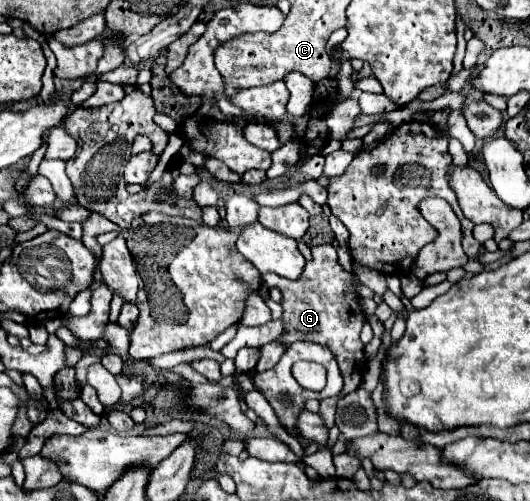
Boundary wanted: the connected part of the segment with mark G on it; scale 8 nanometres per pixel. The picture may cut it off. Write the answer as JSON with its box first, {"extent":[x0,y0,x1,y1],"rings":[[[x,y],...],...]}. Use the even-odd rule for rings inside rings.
{"extent":[256,244,364,428],"rings":[[[330,244],[324,246],[314,246],[312,248],[312,260],[306,262],[304,268],[304,276],[300,280],[286,280],[280,278],[276,274],[264,274],[264,284],[270,288],[278,288],[282,292],[282,308],[284,308],[284,334],[276,340],[266,344],[264,348],[260,348],[260,360],[256,364],[258,372],[264,372],[268,368],[272,368],[282,352],[286,350],[286,344],[292,344],[296,340],[312,340],[312,342],[320,342],[324,346],[328,346],[340,366],[340,372],[344,376],[344,388],[340,392],[340,396],[332,396],[332,398],[324,398],[320,400],[320,416],[326,420],[328,428],[334,426],[334,414],[336,414],[336,402],[338,398],[342,398],[348,392],[354,392],[360,382],[362,382],[362,374],[364,374],[364,344],[360,342],[360,328],[364,324],[364,314],[360,308],[360,296],[358,296],[358,288],[356,288],[356,276],[348,274],[342,270],[342,266],[338,264],[336,258],[336,248]]]}

